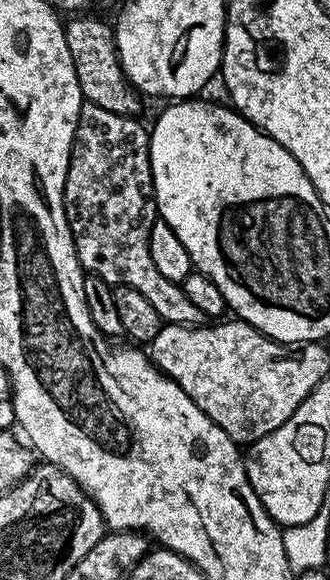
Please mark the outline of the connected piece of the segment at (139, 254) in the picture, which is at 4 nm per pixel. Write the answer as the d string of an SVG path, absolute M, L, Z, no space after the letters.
M89 101L80 107L80 123L76 127L64 188L64 210L76 244L76 254L85 274L98 276L113 287L134 287L134 291L139 291L154 306L154 311L158 311L161 322L199 327L205 324L204 313L186 299L184 288L175 281L165 279L158 272L158 267L154 267L154 259L150 259L150 227L158 220L158 210L148 154L150 133L138 122L136 117L123 117Z

